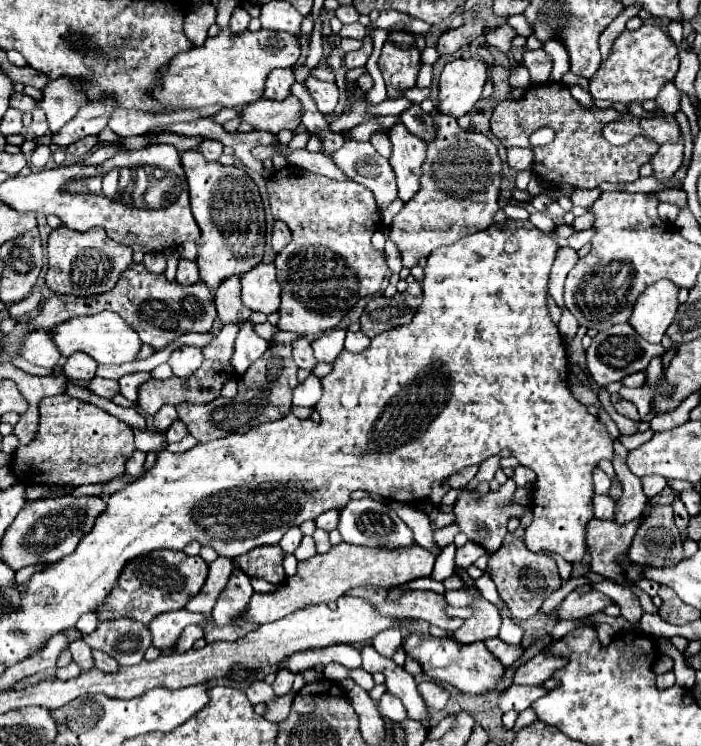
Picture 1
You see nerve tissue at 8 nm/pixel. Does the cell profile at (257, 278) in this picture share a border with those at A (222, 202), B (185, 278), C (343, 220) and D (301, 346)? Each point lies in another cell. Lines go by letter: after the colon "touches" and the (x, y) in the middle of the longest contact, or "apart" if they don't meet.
A: touches (251, 269)
B: apart
C: touches (279, 285)
D: apart

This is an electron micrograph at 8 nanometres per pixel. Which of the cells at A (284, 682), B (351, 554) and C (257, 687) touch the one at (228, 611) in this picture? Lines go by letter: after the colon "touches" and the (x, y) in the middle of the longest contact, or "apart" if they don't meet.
A: apart
B: touches (243, 612)
C: apart

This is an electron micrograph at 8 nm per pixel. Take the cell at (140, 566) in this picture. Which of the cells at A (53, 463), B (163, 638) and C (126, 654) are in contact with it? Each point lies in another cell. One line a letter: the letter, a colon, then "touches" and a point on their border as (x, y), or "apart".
A: apart
B: touches (165, 612)
C: touches (127, 618)

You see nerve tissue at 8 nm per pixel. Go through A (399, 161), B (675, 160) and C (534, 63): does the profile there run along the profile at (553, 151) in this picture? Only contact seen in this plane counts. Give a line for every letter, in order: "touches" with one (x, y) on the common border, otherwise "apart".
A: apart
B: touches (655, 153)
C: touches (540, 83)

